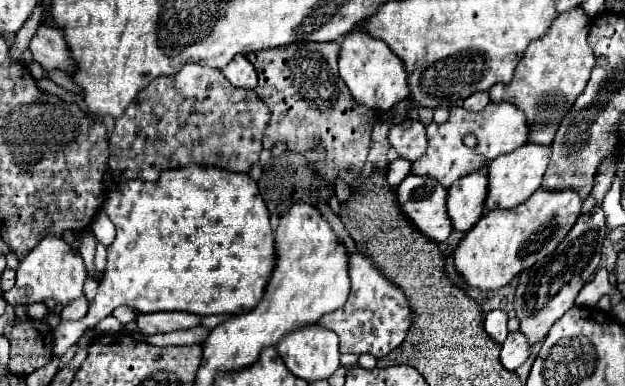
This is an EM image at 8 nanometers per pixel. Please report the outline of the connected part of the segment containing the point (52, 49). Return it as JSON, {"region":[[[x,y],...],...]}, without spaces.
{"region":[[[41,26],[31,40],[31,54],[45,70],[59,70],[59,72],[75,72],[77,64],[69,52],[63,32],[59,28]]]}

